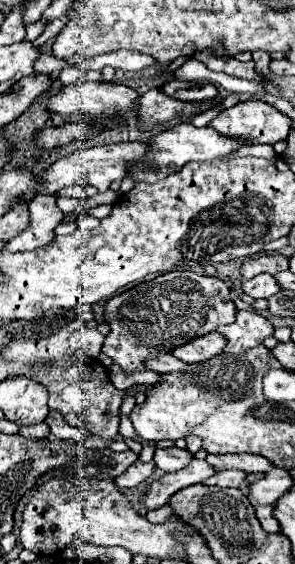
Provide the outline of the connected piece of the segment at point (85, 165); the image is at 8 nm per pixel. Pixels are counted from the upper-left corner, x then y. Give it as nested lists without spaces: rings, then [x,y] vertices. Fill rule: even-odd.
[[[135,140],[135,142],[119,142],[119,144],[109,144],[109,146],[93,146],[89,150],[77,150],[61,160],[57,160],[51,168],[47,168],[41,174],[41,186],[37,190],[37,194],[57,194],[59,188],[63,186],[95,186],[99,192],[107,192],[109,184],[113,180],[123,180],[125,178],[125,170],[129,168],[129,162],[133,162],[133,158],[141,158],[141,154],[149,152],[149,142],[145,140]]]

